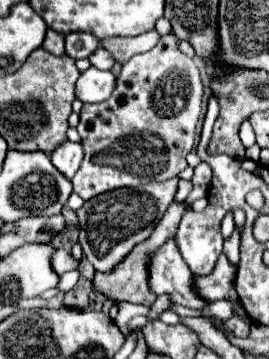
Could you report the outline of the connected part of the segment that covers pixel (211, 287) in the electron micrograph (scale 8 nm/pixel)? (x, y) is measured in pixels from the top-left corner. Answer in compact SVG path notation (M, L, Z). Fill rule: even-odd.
M220 256L216 262L216 268L208 276L194 276L194 290L196 294L206 302L216 300L228 300L232 304L232 312L238 318L246 318L244 308L238 302L236 290L234 290L234 278L236 278L236 266L226 258Z

